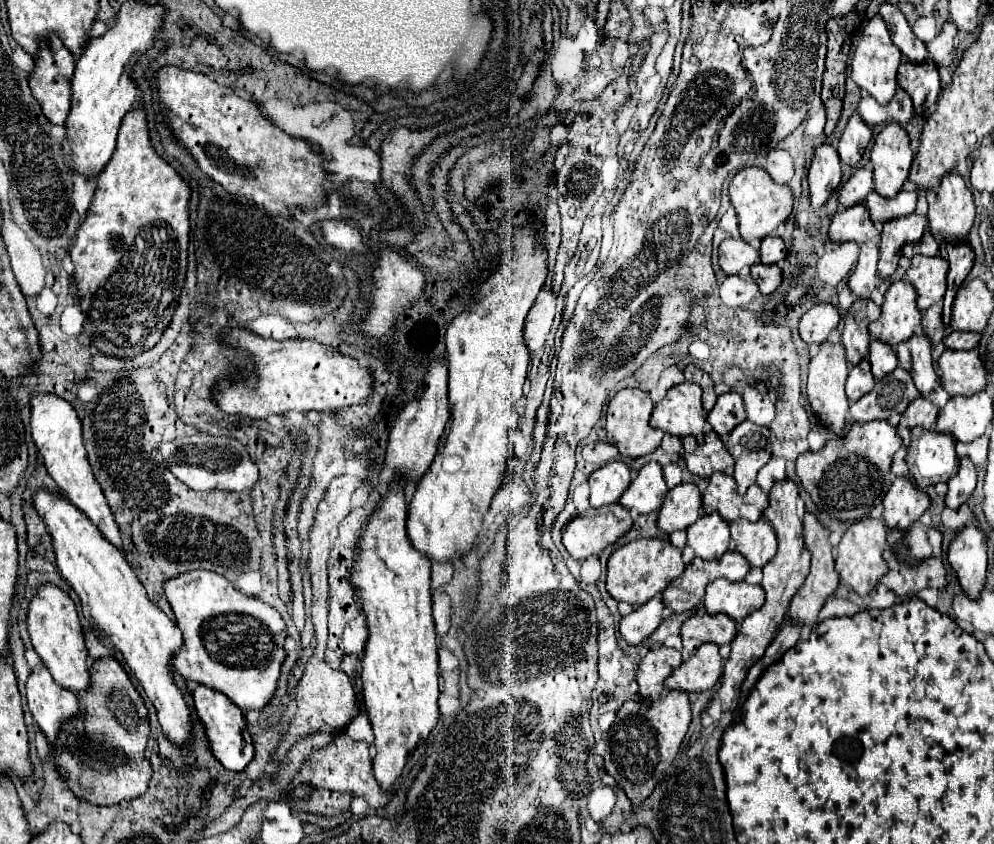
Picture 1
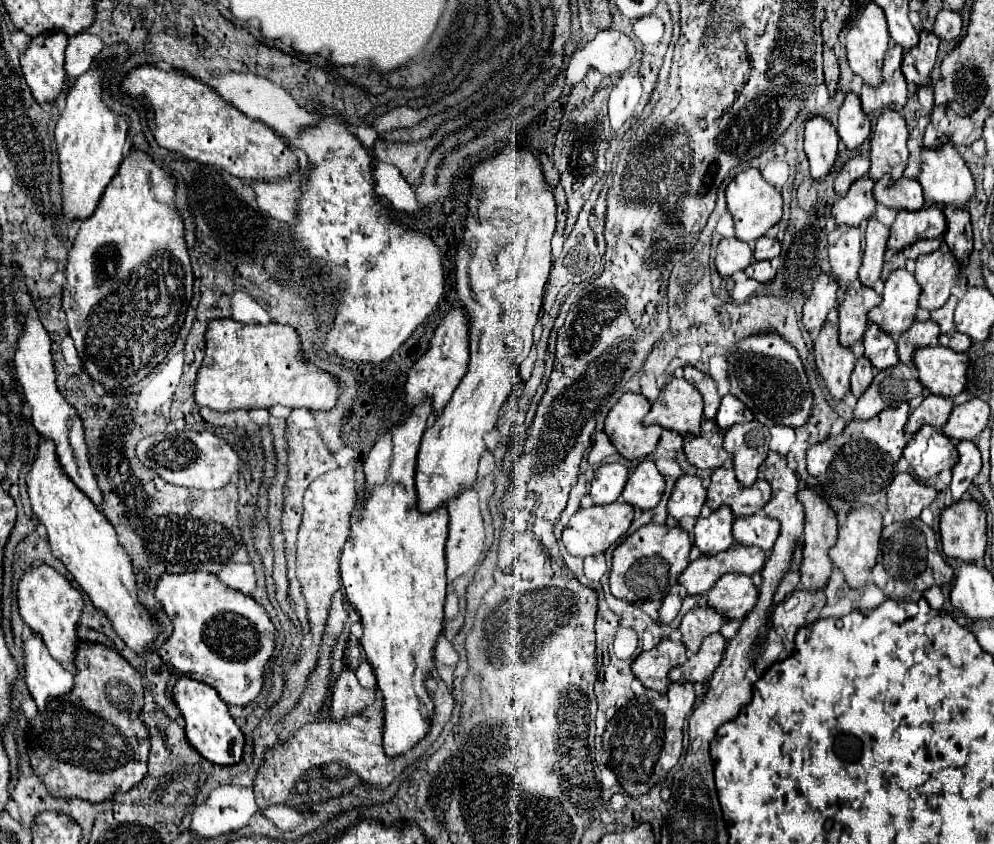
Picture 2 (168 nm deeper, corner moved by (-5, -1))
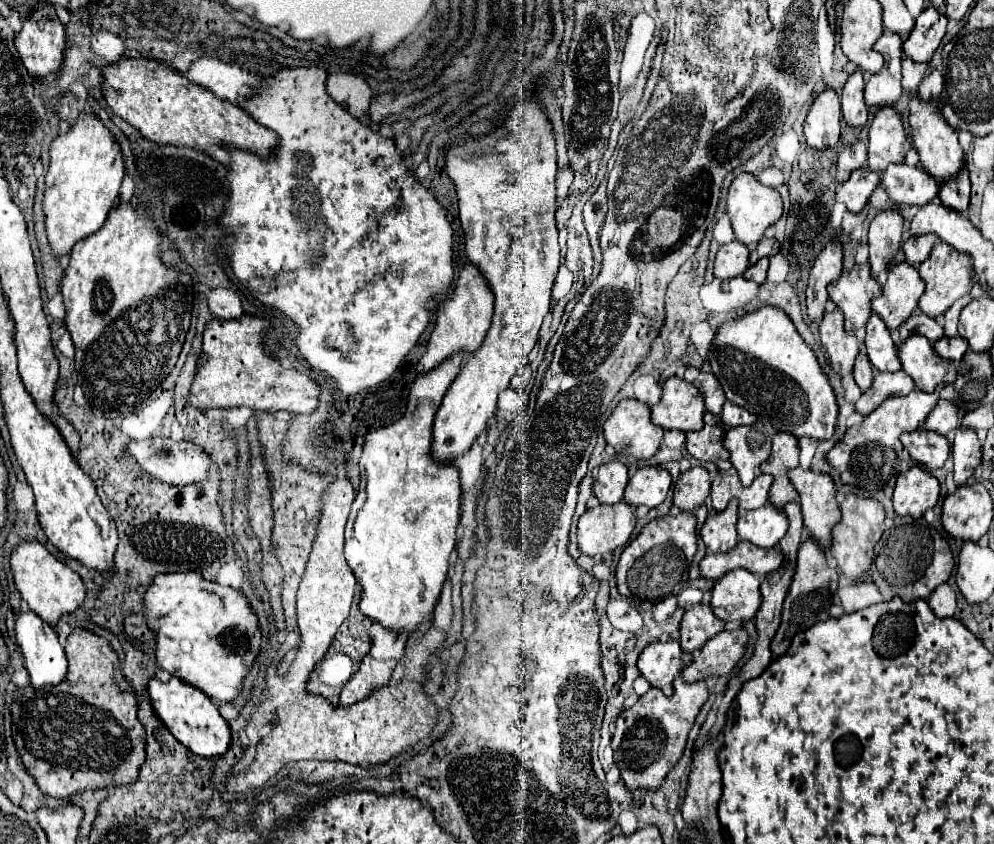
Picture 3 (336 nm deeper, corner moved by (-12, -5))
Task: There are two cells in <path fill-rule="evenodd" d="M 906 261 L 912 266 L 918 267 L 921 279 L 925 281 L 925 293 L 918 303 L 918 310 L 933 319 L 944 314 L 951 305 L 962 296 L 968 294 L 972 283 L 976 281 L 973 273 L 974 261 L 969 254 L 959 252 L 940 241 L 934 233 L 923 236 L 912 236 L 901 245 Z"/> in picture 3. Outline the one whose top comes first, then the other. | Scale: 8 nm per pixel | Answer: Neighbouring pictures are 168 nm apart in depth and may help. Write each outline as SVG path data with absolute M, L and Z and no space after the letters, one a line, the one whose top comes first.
M934 233L923 236L912 236L907 242L901 245L906 261L912 266L919 267L922 262L925 262L933 251L938 237Z
M938 240L933 247L933 251L931 251L930 257L918 267L921 279L926 284L925 293L919 299L918 310L933 319L949 310L956 300L968 294L972 283L976 281L973 265L974 261L969 254L959 252L946 244L945 241Z

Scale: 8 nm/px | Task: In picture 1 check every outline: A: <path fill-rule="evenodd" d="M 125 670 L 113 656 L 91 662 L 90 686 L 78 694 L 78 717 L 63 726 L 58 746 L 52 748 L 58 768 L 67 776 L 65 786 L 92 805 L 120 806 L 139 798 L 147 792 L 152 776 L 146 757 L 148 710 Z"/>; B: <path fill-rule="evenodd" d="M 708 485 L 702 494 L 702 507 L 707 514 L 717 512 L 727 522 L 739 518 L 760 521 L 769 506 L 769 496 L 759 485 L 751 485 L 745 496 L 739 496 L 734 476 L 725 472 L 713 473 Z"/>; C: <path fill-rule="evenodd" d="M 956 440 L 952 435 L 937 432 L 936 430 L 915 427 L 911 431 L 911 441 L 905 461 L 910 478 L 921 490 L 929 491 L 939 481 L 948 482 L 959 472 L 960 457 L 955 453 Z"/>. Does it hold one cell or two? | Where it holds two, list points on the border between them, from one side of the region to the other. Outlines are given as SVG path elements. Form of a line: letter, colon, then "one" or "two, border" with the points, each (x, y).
A: one
B: one
C: one

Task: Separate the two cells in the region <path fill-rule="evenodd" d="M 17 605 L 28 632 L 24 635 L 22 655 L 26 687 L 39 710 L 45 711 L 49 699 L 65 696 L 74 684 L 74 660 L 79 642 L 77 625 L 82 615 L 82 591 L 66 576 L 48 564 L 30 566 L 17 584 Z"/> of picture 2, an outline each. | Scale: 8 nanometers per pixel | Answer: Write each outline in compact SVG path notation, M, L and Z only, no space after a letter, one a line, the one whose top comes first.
M48 564L30 566L17 584L17 605L26 628L39 632L54 659L68 669L74 669L76 644L79 642L77 625L82 615L82 591L71 584L66 576Z
M28 630L24 635L22 655L25 659L24 671L27 679L26 687L32 695L34 703L39 710L45 711L49 699L57 696L65 696L74 684L74 669L68 669L54 659L48 651L48 647L42 640L39 632Z

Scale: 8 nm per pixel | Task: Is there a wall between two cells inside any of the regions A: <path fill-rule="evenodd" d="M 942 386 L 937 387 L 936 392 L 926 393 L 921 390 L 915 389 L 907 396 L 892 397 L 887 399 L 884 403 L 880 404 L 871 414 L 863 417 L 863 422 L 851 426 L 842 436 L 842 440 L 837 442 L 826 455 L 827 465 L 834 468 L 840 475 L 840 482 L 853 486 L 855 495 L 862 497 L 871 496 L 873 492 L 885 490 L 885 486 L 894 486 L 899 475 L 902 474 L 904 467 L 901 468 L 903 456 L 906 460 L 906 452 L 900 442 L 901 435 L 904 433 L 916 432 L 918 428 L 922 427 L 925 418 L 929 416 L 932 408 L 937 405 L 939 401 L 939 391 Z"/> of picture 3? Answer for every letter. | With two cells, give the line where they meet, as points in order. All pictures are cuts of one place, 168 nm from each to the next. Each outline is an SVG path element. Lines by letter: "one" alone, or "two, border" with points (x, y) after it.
A: one

